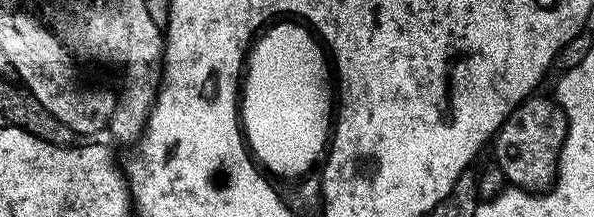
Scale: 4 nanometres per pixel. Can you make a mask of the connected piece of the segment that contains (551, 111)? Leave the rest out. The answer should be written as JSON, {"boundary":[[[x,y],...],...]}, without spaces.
{"boundary":[[[540,97],[527,98],[494,135],[496,162],[501,172],[513,187],[529,192],[547,191],[555,183],[556,163],[560,161],[560,149],[568,131],[568,118],[560,105],[551,97]]]}

